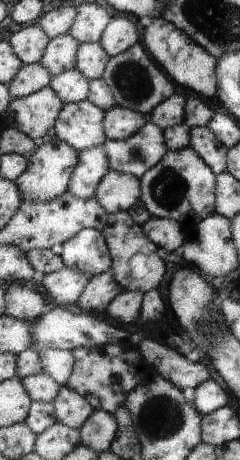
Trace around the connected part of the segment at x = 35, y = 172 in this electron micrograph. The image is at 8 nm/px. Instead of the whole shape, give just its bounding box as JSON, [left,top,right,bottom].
[17,138,80,203]

